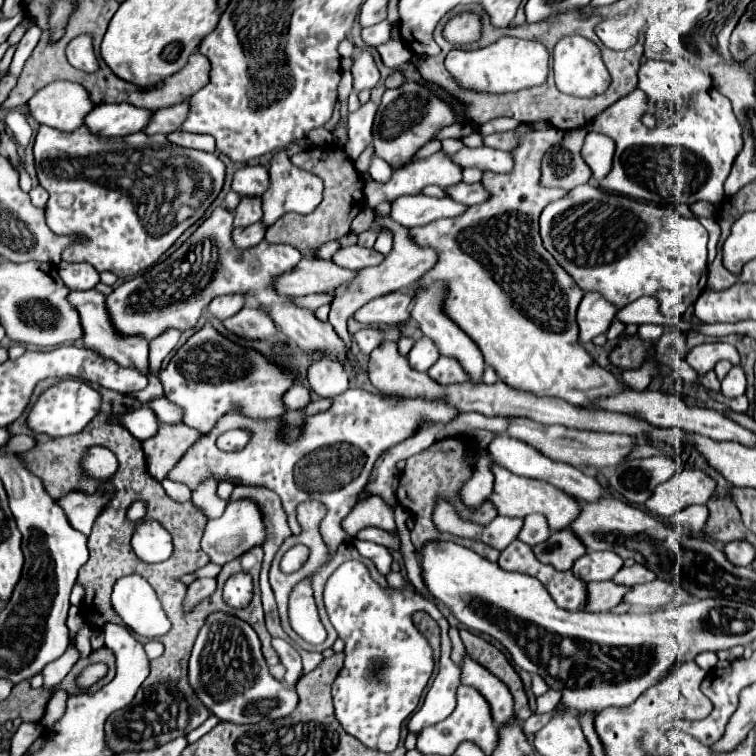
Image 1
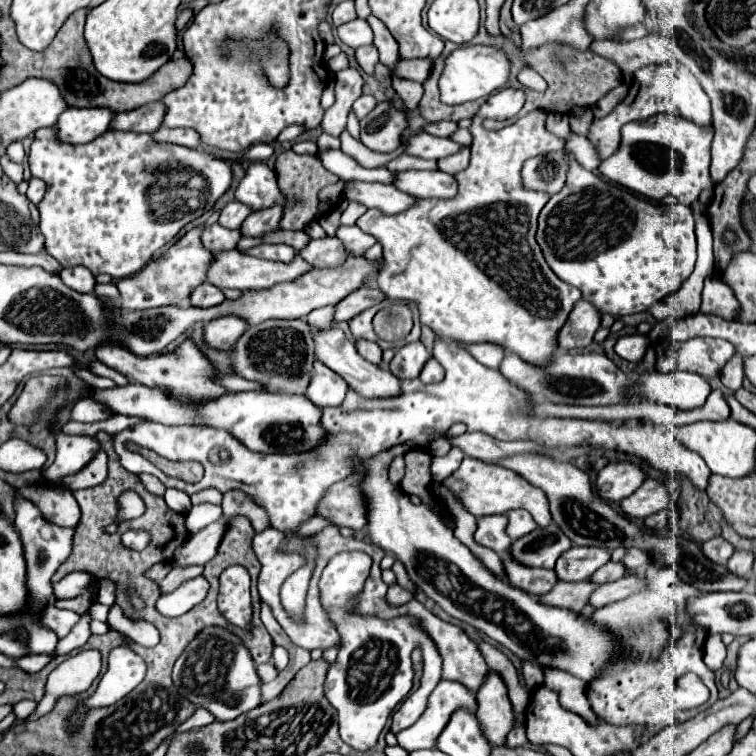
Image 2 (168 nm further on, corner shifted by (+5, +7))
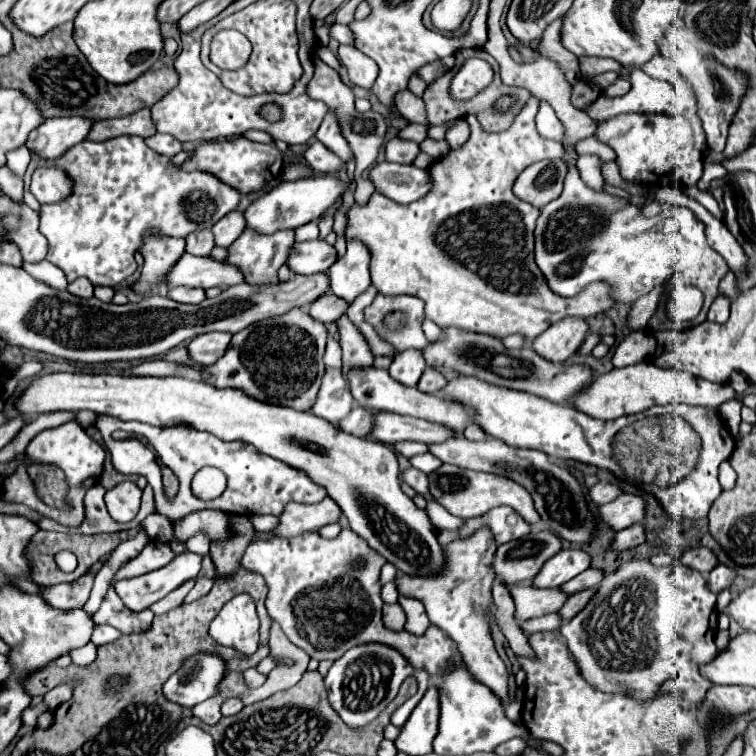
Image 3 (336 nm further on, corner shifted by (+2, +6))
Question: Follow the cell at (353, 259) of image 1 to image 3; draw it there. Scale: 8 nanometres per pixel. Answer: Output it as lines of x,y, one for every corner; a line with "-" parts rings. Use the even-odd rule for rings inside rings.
304,241
294,243
292,251
288,253
286,265
290,271
298,275
314,275
328,271
330,265
336,261
336,249
330,247
326,241

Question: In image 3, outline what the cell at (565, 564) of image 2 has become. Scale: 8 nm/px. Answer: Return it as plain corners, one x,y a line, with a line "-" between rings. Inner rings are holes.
562,549
542,565
538,575
532,579
532,587
538,589
560,587
562,583
570,581
588,567
590,567
590,557
584,551

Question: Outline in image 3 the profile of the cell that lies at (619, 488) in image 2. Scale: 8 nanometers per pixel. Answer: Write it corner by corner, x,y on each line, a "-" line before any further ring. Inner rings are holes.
598,481
590,491
588,491
590,499
596,503
596,505
606,505
610,503
612,499
616,499
620,495
620,489
612,483
606,483
606,481

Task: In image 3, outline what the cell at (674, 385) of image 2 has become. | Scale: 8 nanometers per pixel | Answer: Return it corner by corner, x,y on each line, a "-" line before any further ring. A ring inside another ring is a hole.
642,361
624,369
612,369
596,377
592,381
592,387
588,387
588,391
580,391
580,395
576,395
576,403
572,403
572,407
596,419
616,419
622,415
642,413
652,405
666,405
672,401
680,401
688,405
720,407
722,403
734,397
736,397
736,391
730,385
710,383
676,369
660,369
652,363

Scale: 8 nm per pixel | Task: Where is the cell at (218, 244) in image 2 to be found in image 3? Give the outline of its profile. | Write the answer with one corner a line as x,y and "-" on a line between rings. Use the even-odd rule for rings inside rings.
202,229
202,231
196,231
192,235
186,237
186,253
190,255
210,255
214,247
214,237
212,237
212,231
210,229

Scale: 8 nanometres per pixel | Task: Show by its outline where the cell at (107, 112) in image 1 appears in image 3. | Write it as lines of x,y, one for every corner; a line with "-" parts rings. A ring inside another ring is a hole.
52,117
28,135
26,147
42,159
58,159
70,147
84,141
90,127
92,121
84,117

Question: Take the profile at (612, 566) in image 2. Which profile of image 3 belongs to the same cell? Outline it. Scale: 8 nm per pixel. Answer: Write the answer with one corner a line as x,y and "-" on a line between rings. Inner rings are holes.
588,569
580,575
576,575
576,579
570,579
568,583
564,583
564,587
560,587
560,591
564,591
566,595
572,595
572,593
578,593
578,591
584,591
584,589
594,589
604,577
604,571
600,569

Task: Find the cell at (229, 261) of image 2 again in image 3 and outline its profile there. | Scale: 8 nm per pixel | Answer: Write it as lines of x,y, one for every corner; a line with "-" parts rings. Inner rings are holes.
184,253
178,259
176,267
172,267
172,271
168,271
168,275
164,277
166,287
186,285
200,289
208,289
208,287
226,289
238,283
244,283
244,277
236,267
224,265
222,261
214,261
210,257
196,257
188,253

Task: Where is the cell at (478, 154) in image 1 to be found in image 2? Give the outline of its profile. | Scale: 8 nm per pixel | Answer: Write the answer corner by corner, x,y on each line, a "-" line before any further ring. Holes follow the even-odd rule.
421,132
409,138
407,154
419,156
419,158
441,160
441,158
447,158
449,154
457,154
457,150
463,150
463,148
465,148
463,144
457,144
451,138
439,138
439,136

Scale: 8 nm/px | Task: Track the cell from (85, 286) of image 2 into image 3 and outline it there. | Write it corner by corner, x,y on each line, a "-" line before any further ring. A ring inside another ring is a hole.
76,279
74,283
70,283
68,285
68,291
72,293
72,295
76,295
76,297
82,297
82,299
90,299
92,297
92,291
94,291
94,287
92,287
92,283
88,283
88,279

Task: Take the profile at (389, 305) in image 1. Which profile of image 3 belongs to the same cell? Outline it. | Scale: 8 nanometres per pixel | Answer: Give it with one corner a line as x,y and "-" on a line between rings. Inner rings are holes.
324,293
320,299
316,299
316,303
310,303
308,315
320,323
334,323
334,319
346,313
346,309
348,309
346,301
338,299
332,293

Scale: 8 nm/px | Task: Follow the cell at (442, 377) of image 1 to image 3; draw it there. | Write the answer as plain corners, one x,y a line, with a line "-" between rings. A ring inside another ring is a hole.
426,369
418,381
418,389
422,393
440,393
446,387
446,379
436,369

